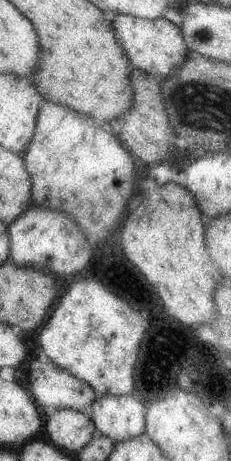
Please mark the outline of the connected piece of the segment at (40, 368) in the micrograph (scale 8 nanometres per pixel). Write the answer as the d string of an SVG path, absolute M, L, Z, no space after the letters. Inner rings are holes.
M43 356L28 365L28 391L40 407L54 409L88 412L97 399L88 383Z

